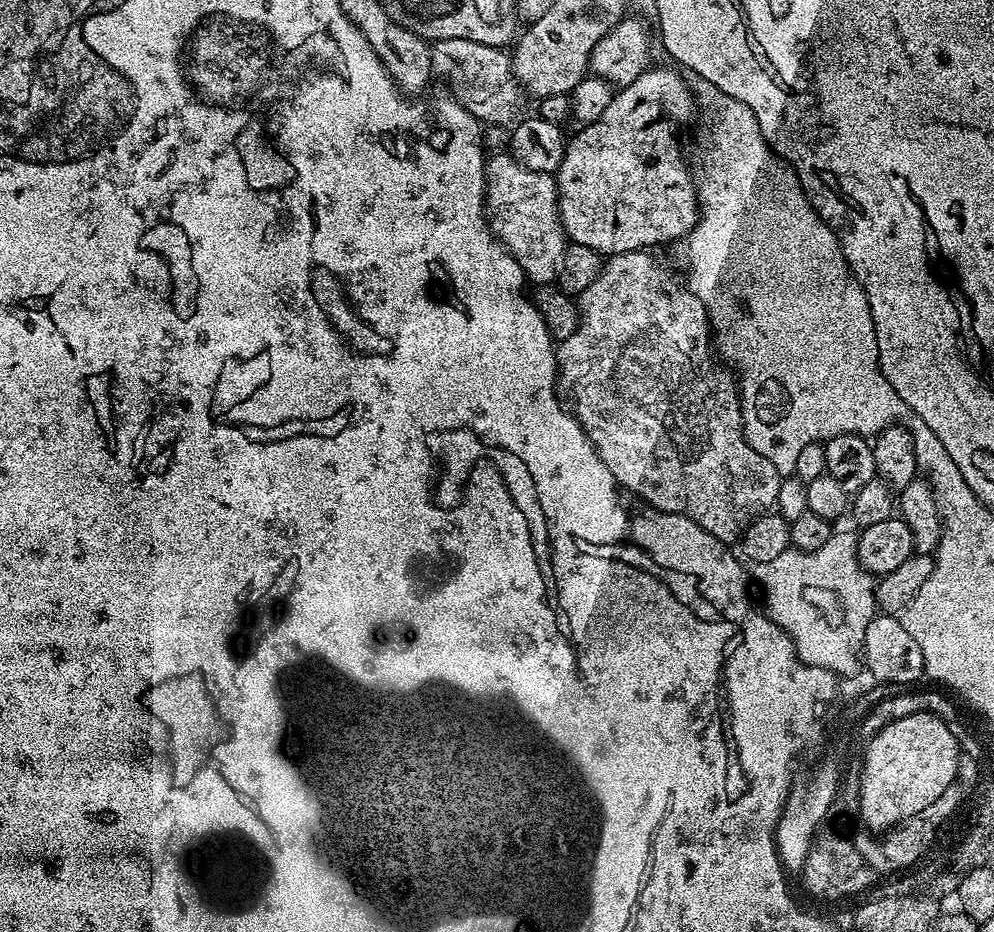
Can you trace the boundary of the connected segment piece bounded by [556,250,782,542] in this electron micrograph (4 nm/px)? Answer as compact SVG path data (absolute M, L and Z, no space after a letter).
M648 250L614 254L601 263L598 278L594 278L594 282L590 282L590 286L586 286L586 290L582 290L578 297L580 323L570 334L570 338L556 344L556 387L595 446L596 453L602 458L602 462L606 462L610 474L614 474L617 484L625 493L632 492L628 494L660 512L681 513L702 526L702 530L714 534L714 538L736 542L756 517L767 513L775 505L782 476L774 462L766 462L766 458L762 458L762 454L758 454L758 450L754 450L754 446L746 442L738 380L714 355L714 340L710 335L706 305L698 302L698 298L682 279L681 273L679 276L678 273L671 272L658 257L652 255L656 254Z

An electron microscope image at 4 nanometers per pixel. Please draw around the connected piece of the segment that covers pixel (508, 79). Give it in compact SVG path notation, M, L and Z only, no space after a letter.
M466 38L437 40L431 45L430 49L432 52L433 73L437 77L441 76L448 83L449 89L447 88L447 91L459 104L463 104L465 110L470 114L474 114L477 120L485 125L508 123L508 125L511 125L521 115L519 112L524 108L526 93L516 75L512 73L512 57L505 49L482 46L482 42L470 42Z

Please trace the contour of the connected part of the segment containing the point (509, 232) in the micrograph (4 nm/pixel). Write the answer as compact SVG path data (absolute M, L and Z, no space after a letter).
M507 151L489 155L484 166L486 215L492 233L520 263L533 285L550 284L557 279L558 265L564 259L566 237L560 221L556 177L535 172L519 164Z

